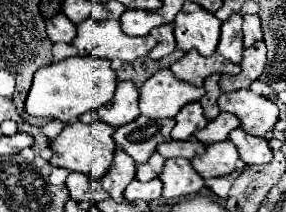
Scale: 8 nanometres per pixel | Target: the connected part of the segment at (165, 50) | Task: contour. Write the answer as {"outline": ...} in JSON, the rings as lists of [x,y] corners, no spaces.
{"outline":[[[161,25],[151,31],[151,35],[157,39],[157,47],[149,53],[151,59],[161,59],[175,51],[175,37],[173,37],[173,25]]]}

